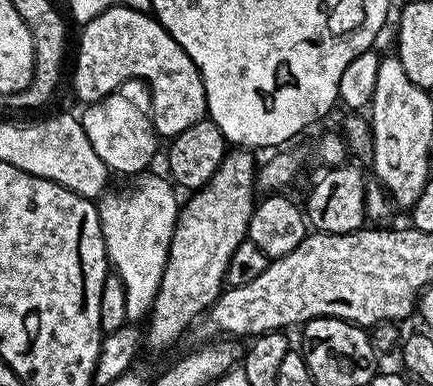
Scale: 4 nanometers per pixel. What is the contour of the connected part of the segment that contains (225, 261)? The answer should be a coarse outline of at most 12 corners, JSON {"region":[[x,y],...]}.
{"region":[[228,151],[179,209],[145,344],[171,348],[224,291],[257,203]]}

